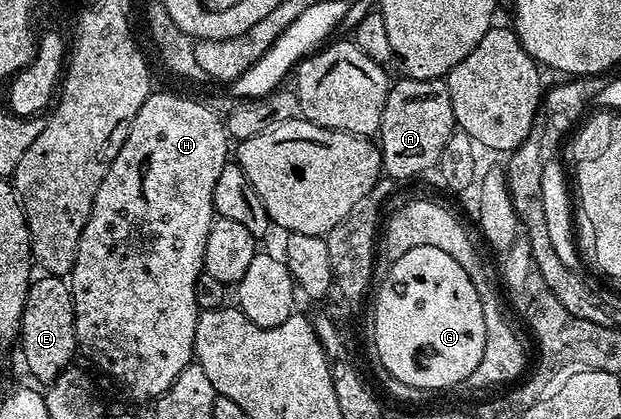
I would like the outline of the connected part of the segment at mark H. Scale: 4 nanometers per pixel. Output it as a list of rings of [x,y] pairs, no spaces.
[[[176,93],[148,94],[146,103],[138,111],[134,123],[130,127],[130,135],[126,135],[126,143],[122,143],[122,151],[114,155],[114,163],[110,163],[110,171],[106,171],[106,179],[102,179],[102,187],[98,187],[98,195],[94,195],[94,207],[90,211],[90,219],[82,231],[82,239],[78,243],[78,255],[74,259],[74,267],[70,274],[70,288],[74,303],[74,319],[76,320],[76,343],[81,354],[85,353],[106,376],[117,381],[136,401],[148,401],[161,397],[178,379],[180,372],[193,364],[196,351],[196,324],[201,309],[196,302],[196,284],[204,272],[204,248],[206,235],[210,235],[210,227],[214,220],[214,183],[218,183],[218,175],[222,175],[222,167],[230,161],[230,138],[225,122],[208,105],[200,101],[191,101],[188,97],[179,97]]]

